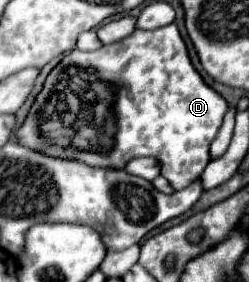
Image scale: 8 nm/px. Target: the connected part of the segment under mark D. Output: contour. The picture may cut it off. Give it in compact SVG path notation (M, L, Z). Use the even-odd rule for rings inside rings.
M169 24L157 30L135 30L125 40L101 46L95 52L71 50L69 54L65 54L63 60L47 76L45 86L31 106L25 124L17 130L17 138L19 144L39 150L47 156L81 160L91 166L123 168L133 158L153 156L161 162L163 176L169 180L169 184L175 190L181 190L193 184L193 180L197 180L209 164L209 146L223 122L225 110L227 104L223 96L203 82L201 74L189 60L185 42L179 36L177 26ZM53 108L61 108L61 112L73 112L73 122L69 124L69 128L73 128L69 130L71 138L51 140L47 134L47 126L43 132L41 116L49 116Z

